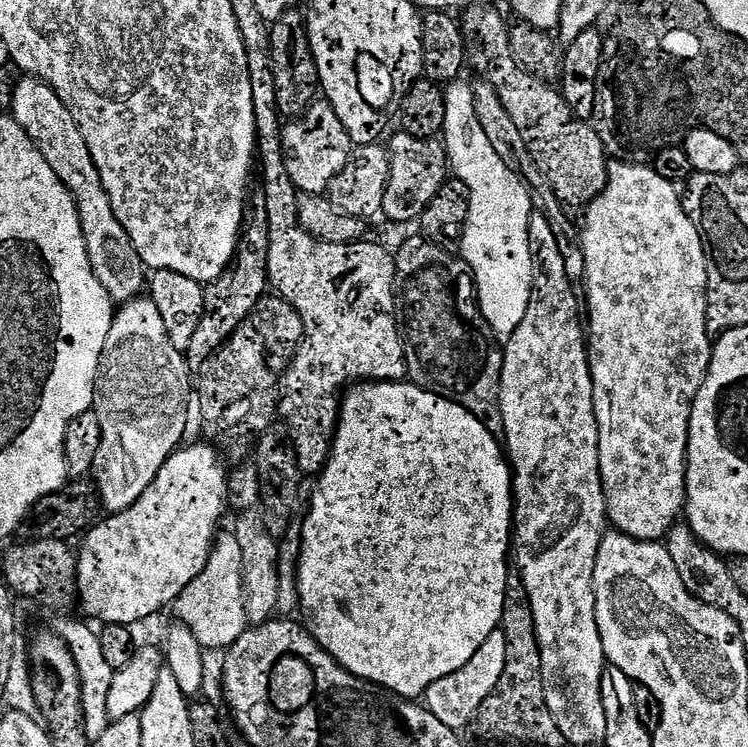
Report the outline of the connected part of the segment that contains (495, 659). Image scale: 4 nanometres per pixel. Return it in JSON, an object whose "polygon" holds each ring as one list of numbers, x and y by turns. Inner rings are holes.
{"polygon":[[497,630,486,638,486,642,482,642,482,646,470,658,470,662,466,662,466,666,431,684,426,693,427,708,446,726,463,730,468,723,471,725,475,721,482,702,486,702,488,695,498,686,498,678,502,678,502,666,505,664,506,638,503,631]]}

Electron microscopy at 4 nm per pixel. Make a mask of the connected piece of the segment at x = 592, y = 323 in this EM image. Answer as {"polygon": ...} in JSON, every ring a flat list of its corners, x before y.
{"polygon":[[612,162,608,165,608,181,602,190,602,194,598,194,598,198,591,200,583,209,584,225,580,228,580,237,578,243,582,250,582,258,584,259,584,274,582,283,584,283,584,292,588,295,588,324,586,320,586,351,588,353,588,375,592,377,592,409,596,415,596,425,598,426,598,466,600,467,600,481,604,487,604,507,606,509,607,519,610,521,611,527,617,532,625,532,626,535,634,537,636,540,651,540,660,542,667,537,668,530,672,527,674,521,681,515,682,509,686,504,686,493,684,490,684,473,686,471,686,455,688,452,688,418,692,413,692,403,696,397,696,392,700,388,700,384,704,380,704,374,708,369,708,361,712,359,712,348,710,347,710,333,708,330,708,306,706,303,706,289,708,287,708,254,704,250,702,238,699,237,698,230,695,229,694,223,684,213,684,208,681,204,681,193,677,190,666,177,660,172,655,172,652,168,647,168,644,164,636,164,640,162]]}

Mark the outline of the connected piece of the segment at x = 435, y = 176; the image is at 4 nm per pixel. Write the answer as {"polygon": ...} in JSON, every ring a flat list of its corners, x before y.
{"polygon":[[400,134,392,148,392,161,386,168,387,184,383,188,383,215,388,215,396,224,408,224,420,218,438,195,448,179,449,166,445,149,432,138,417,138]]}

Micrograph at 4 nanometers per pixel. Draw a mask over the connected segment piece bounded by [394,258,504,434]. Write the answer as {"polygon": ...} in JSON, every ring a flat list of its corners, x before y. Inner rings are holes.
{"polygon":[[454,258,445,272,428,268,425,272,401,275,394,295,398,301,394,315,404,344,404,362,408,365,411,383,455,398,493,434,503,433,504,423,500,417,501,349,488,348,487,342,464,321,468,299,471,301,474,296,471,271]]}

